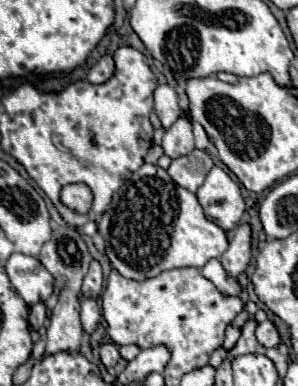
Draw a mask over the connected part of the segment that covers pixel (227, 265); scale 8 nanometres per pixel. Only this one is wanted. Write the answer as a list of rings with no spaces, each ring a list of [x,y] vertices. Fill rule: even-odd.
[[[240,223],[230,239],[230,247],[226,249],[226,253],[220,257],[220,263],[224,265],[224,269],[238,277],[250,263],[252,259],[252,227],[248,223]]]

